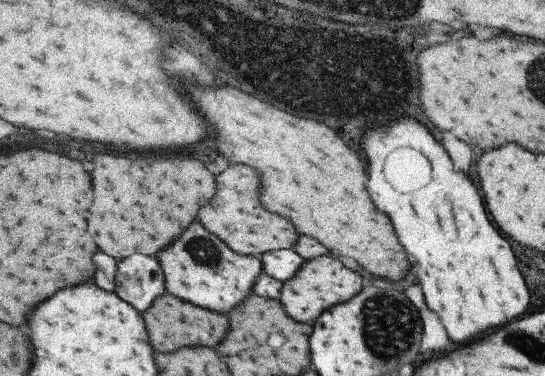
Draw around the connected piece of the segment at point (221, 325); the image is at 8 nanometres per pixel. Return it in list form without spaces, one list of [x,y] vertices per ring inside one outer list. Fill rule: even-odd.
[[[167,292],[157,296],[153,304],[140,315],[145,325],[149,344],[154,352],[161,352],[161,354],[169,354],[169,352],[175,352],[179,348],[193,348],[195,344],[214,349],[229,328],[225,315],[193,306],[193,304],[179,300]]]

